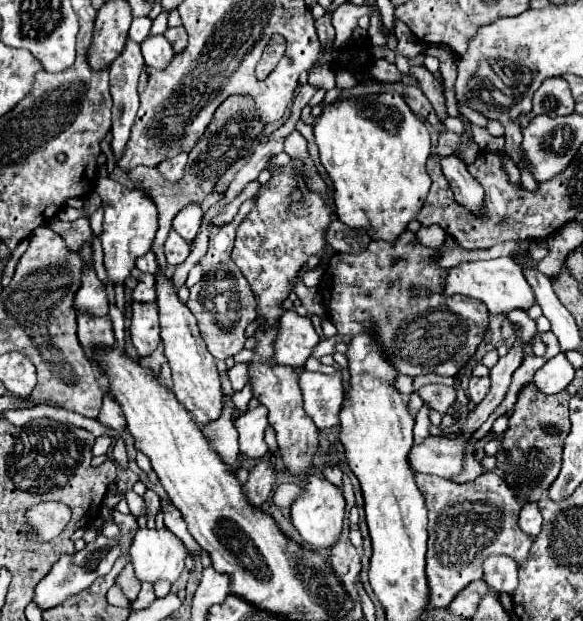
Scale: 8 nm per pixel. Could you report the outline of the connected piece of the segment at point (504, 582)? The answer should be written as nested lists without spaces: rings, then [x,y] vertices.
[[[491,555],[483,563],[485,575],[483,579],[497,593],[511,593],[517,587],[517,563],[507,555]]]

